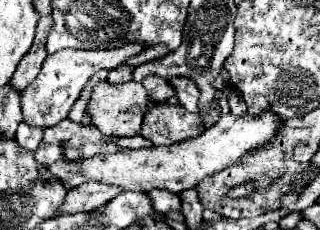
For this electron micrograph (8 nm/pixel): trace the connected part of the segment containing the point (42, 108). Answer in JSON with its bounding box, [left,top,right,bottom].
[20,42,150,128]

